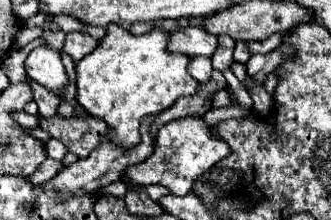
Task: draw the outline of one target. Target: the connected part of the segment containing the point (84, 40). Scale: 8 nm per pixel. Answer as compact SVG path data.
M74 31L74 33L66 33L62 51L68 53L74 59L74 63L78 63L82 57L86 57L88 53L92 53L96 49L96 45L98 45L98 41L94 37L86 35L86 33Z

